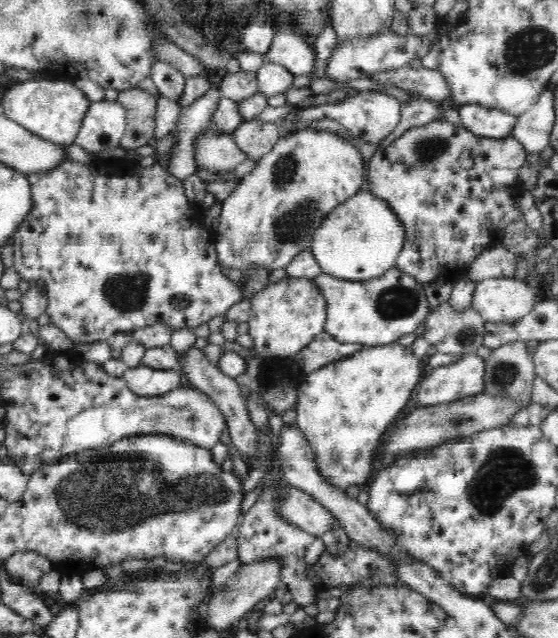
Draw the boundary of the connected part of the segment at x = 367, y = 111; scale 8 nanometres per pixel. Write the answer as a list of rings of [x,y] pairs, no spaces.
[[[361,92],[358,96],[354,96],[354,99],[350,99],[349,102],[343,102],[341,105],[329,106],[318,105],[314,107],[308,107],[304,109],[298,109],[294,117],[288,115],[287,121],[300,121],[310,123],[314,120],[319,121],[325,118],[330,120],[336,120],[342,124],[344,129],[348,130],[349,135],[352,137],[360,137],[364,139],[366,143],[372,145],[378,145],[382,139],[388,137],[402,115],[402,103],[392,97],[392,95],[386,95],[386,93],[378,92]]]

